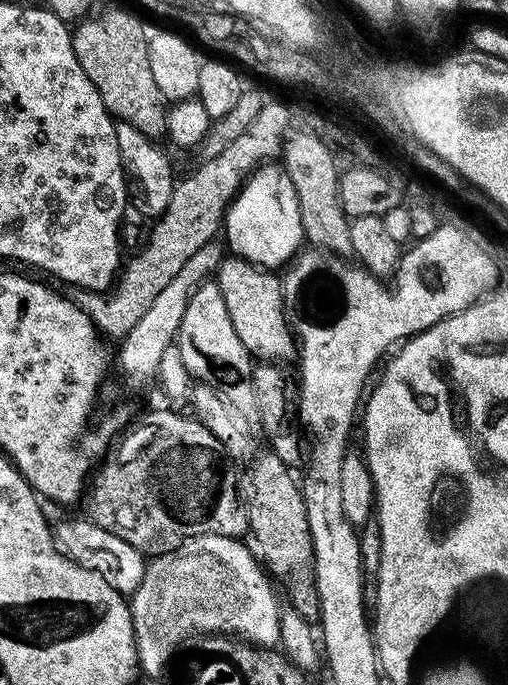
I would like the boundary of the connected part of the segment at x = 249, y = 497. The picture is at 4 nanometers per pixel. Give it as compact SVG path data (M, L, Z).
M197 383L191 389L191 400L191 411L195 419L202 421L206 430L218 437L221 445L226 446L231 455L233 452L242 463L248 464L248 472L252 476L241 475L238 487L242 493L255 555L282 592L284 587L284 592L288 595L287 603L291 608L298 610L298 614L302 614L302 618L309 622L319 621L320 599L316 589L316 575L312 569L310 522L306 522L304 494L297 477L295 480L288 473L291 472L289 465L284 464L278 454L267 447L256 448L255 442L240 429L239 422L232 417L233 409L224 403L223 397L213 388L205 383Z

